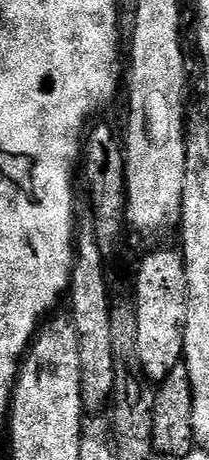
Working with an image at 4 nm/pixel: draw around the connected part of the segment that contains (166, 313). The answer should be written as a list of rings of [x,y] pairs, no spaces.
[[[159,248],[151,252],[139,264],[139,273],[135,276],[135,298],[133,305],[137,316],[138,357],[144,366],[144,372],[152,382],[161,382],[178,364],[184,363],[186,326],[186,278],[183,265],[183,253],[171,248]]]

